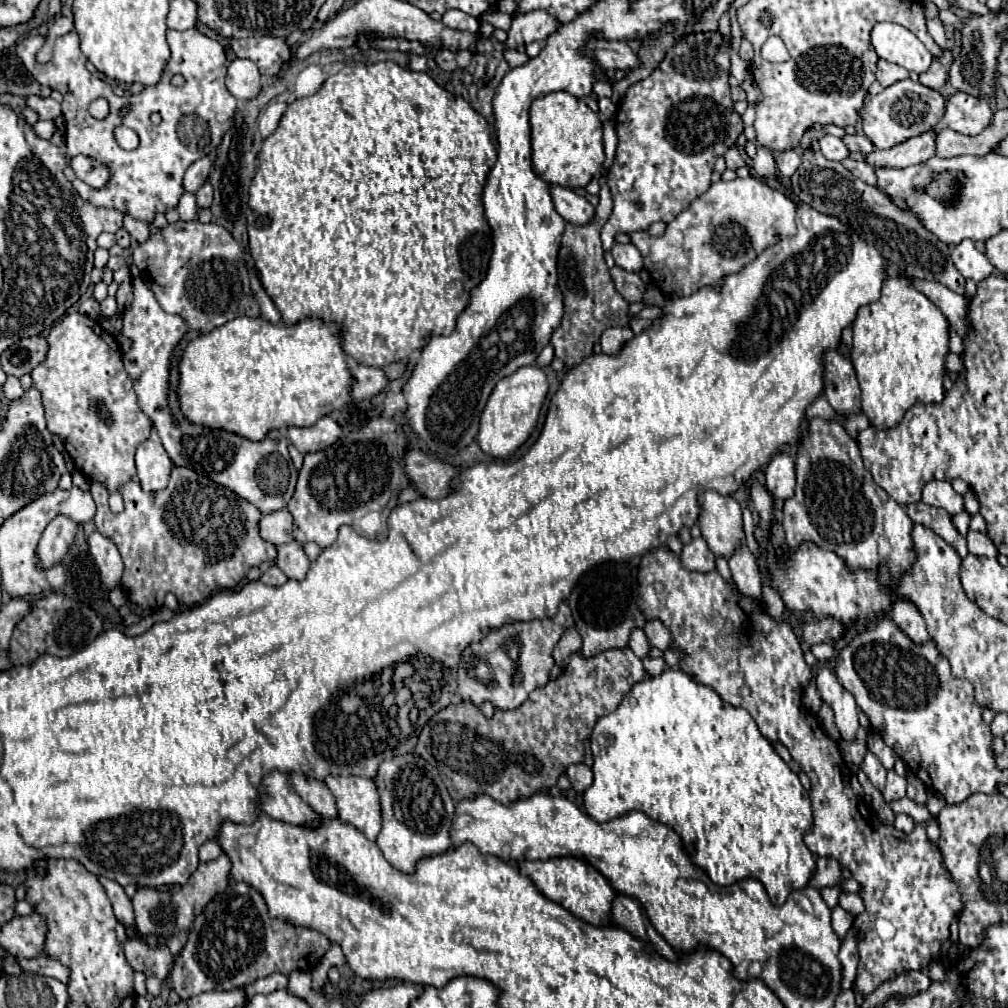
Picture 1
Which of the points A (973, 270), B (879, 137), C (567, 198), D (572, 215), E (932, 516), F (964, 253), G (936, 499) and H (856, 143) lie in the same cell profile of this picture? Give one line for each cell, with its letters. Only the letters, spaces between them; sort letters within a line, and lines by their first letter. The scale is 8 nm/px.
A F
B
C D
E
G
H

